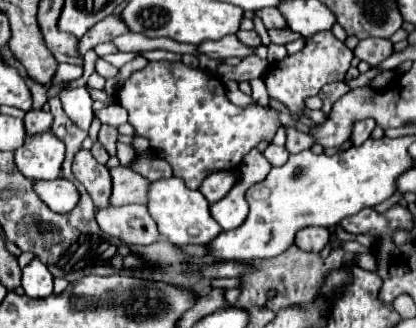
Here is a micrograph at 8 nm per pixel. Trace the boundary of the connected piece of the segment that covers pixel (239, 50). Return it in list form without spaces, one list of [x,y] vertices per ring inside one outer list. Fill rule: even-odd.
[[[229,34],[227,38],[221,38],[217,42],[201,42],[199,50],[205,52],[207,56],[219,58],[219,60],[225,60],[229,56],[245,58],[245,56],[253,56],[253,52],[255,52],[253,46],[245,46],[235,34]]]

